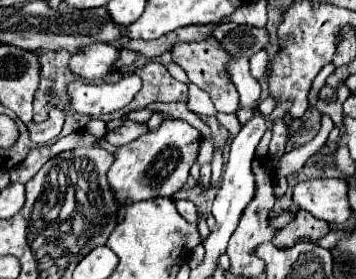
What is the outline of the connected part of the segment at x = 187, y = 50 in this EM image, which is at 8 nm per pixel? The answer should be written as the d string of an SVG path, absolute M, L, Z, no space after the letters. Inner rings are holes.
M204 40L204 42L192 42L192 44L178 42L172 48L172 58L178 66L184 68L188 78L212 98L218 112L236 112L236 86L228 74L226 52L216 44L216 40Z

